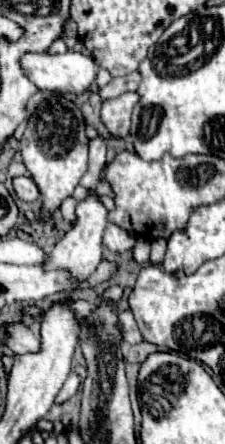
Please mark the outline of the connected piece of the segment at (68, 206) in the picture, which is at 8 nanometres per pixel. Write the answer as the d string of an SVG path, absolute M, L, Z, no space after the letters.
M72 196L66 198L66 200L60 204L60 212L64 214L64 220L68 220L68 222L74 222L74 218L76 218L74 210L76 210L76 200L74 200Z

